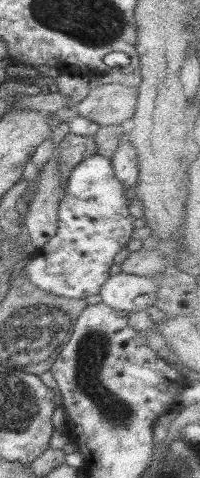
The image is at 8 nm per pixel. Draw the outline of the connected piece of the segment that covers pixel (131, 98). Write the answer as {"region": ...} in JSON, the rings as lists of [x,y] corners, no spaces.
{"region":[[[123,83],[97,84],[76,106],[76,112],[96,124],[120,125],[136,110],[137,87]]]}

